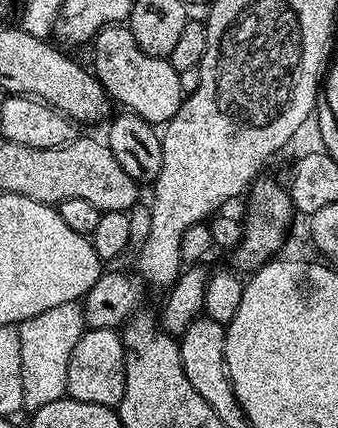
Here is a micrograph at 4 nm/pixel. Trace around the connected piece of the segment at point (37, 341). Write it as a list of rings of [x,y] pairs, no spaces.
[[[77,304],[52,307],[48,311],[40,311],[40,315],[32,319],[23,321],[17,328],[25,408],[33,411],[44,407],[44,403],[56,403],[56,399],[67,396],[68,359],[72,355],[72,347],[76,347],[84,332],[81,308]]]

